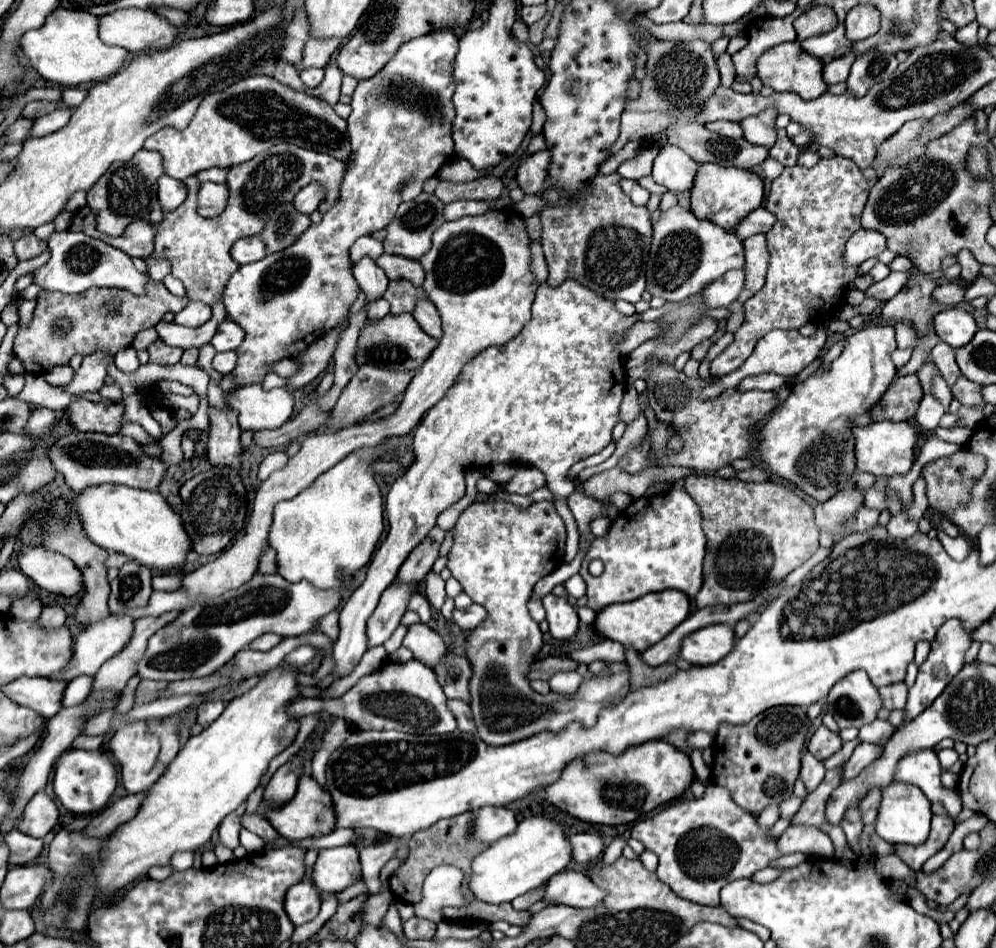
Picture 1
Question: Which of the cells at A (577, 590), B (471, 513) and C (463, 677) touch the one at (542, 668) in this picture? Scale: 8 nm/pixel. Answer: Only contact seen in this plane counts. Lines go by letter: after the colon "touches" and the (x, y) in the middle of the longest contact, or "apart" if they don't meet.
A: apart
B: touches (528, 669)
C: apart

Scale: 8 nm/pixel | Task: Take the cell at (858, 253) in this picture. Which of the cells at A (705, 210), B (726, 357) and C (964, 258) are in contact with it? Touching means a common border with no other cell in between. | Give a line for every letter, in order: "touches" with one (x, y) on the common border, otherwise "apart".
A: apart
B: touches (845, 248)
C: apart

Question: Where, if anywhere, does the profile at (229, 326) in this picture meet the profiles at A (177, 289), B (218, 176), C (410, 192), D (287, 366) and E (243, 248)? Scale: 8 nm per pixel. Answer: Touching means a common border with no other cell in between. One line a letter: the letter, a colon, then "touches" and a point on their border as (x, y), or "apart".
A: apart
B: apart
C: touches (242, 330)
D: apart
E: apart

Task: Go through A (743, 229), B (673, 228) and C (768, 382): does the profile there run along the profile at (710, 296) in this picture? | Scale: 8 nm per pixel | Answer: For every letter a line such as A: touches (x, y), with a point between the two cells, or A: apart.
A: apart
B: touches (720, 277)
C: apart

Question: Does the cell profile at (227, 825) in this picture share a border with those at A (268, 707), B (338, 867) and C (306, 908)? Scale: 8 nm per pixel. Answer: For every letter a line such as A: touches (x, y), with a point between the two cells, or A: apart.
A: touches (229, 814)
B: apart
C: apart

